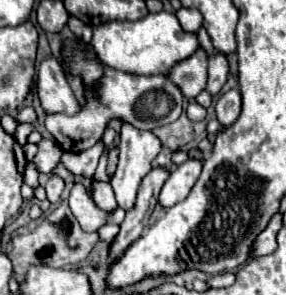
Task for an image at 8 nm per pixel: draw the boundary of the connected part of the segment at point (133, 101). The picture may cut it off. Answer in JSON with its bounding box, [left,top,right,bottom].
[45,65,183,151]

